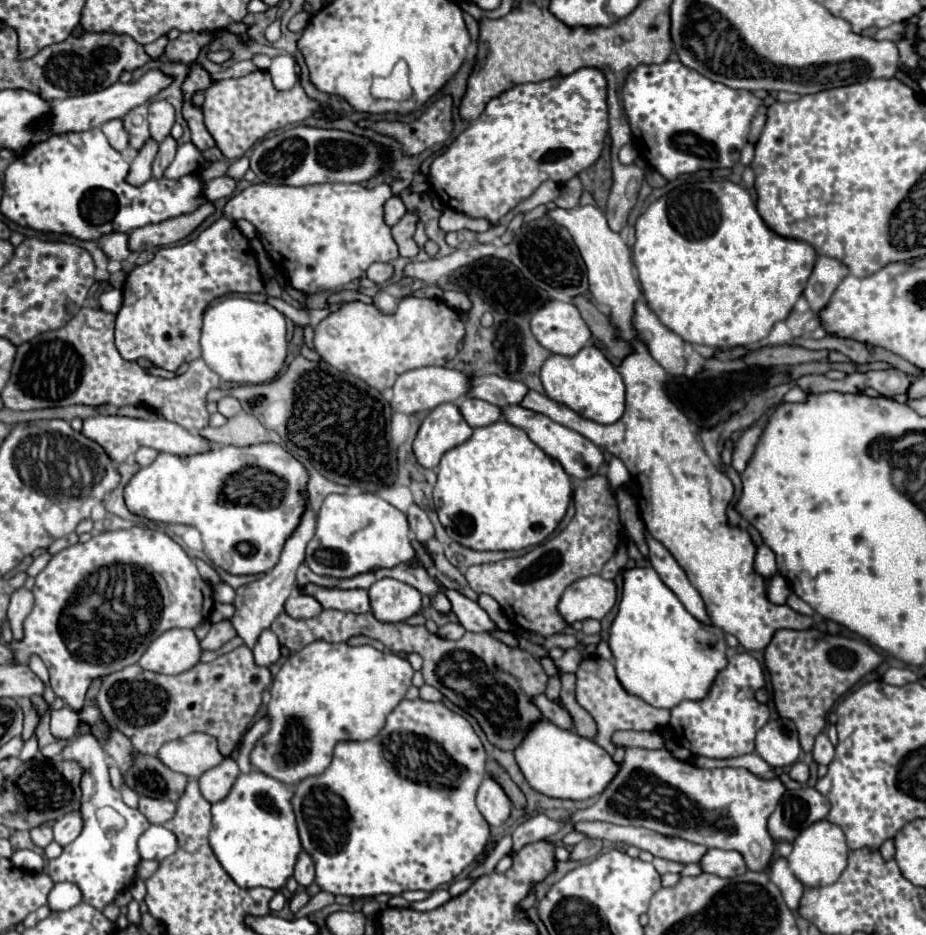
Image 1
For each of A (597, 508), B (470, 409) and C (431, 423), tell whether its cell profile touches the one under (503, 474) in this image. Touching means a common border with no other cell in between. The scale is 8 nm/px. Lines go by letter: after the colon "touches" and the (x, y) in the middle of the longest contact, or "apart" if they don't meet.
A: touches (539, 543)
B: touches (488, 424)
C: touches (457, 445)

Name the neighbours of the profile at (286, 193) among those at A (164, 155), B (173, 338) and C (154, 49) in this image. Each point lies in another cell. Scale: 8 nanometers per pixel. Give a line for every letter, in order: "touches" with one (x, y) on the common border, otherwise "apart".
A: apart
B: touches (229, 218)
C: apart

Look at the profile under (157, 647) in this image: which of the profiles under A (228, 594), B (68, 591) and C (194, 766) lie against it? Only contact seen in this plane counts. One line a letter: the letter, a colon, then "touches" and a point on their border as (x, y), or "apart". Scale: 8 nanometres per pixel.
A: apart
B: touches (161, 635)
C: apart

